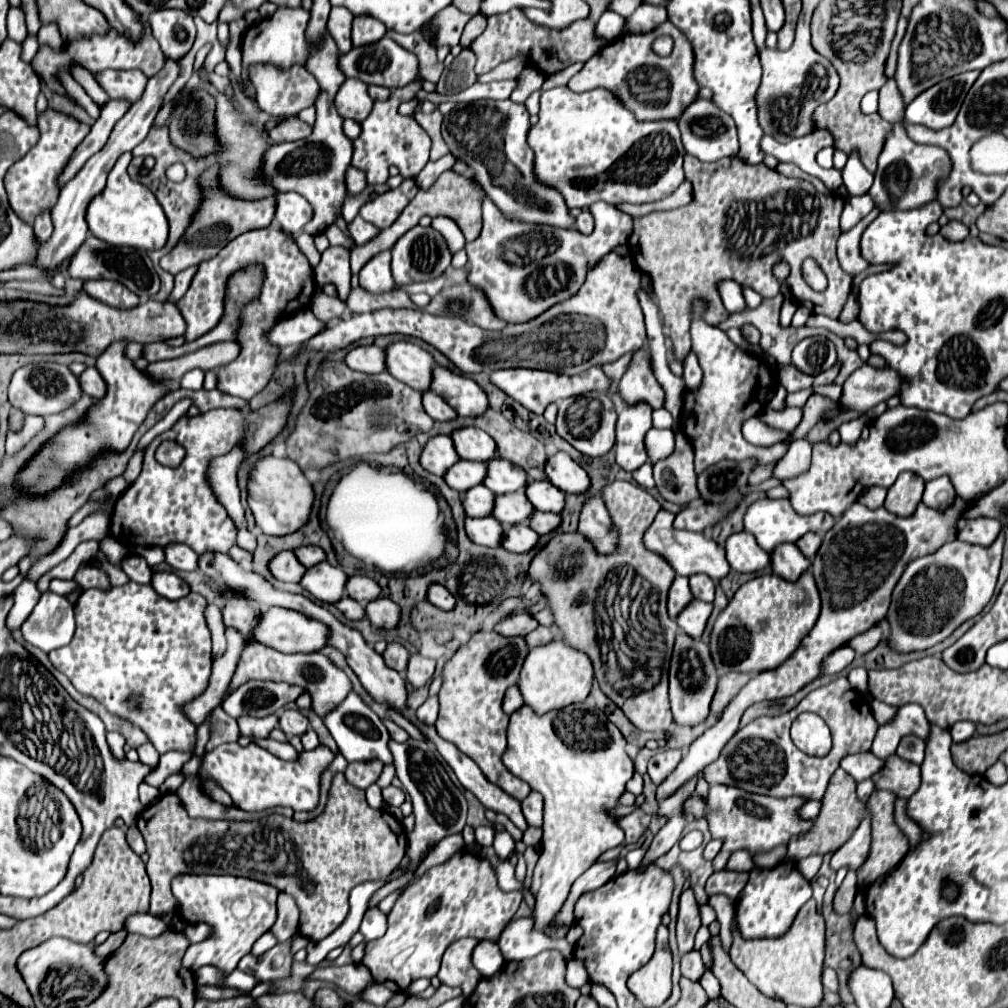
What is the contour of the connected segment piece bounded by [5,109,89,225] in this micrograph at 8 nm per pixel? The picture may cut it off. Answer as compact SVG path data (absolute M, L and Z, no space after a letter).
M47 109L39 115L39 141L29 149L29 153L13 163L5 175L5 189L9 195L9 203L13 211L31 225L35 221L35 213L45 207L53 207L59 197L59 187L55 185L55 177L59 177L63 165L67 165L75 147L85 139L89 133L89 125L83 125L63 113Z

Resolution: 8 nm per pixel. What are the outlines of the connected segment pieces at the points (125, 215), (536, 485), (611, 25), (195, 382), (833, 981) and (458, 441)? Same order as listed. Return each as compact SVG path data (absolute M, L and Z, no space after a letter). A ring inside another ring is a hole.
M123 153L115 167L111 169L109 177L107 177L107 187L101 191L101 195L93 197L93 201L87 207L85 219L89 225L89 231L107 241L109 245L131 245L137 249L161 249L167 241L167 217L159 205L159 201L155 199L155 195L141 185L139 181L133 181L127 173L127 165L131 161L131 153Z
M529 481L525 487L525 495L531 501L531 505L539 511L551 511L561 513L565 505L565 495L561 489L551 485L551 481Z
M605 11L595 25L595 37L611 41L621 33L621 29L623 29L623 17L619 17L613 11Z
M191 369L181 377L181 387L183 389L201 389L203 387L203 371L201 369Z
M823 967L823 973L821 973L821 983L823 983L823 989L837 993L837 975L835 975L835 971L833 971L833 969Z
M461 427L451 433L451 439L455 443L455 451L461 459L469 461L483 461L487 463L491 457L495 457L495 443L491 437L477 429L477 427Z

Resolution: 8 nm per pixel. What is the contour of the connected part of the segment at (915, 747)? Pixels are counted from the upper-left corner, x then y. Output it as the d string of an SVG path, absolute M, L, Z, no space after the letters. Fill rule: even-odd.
M907 735L903 737L903 741L899 743L897 747L897 755L911 761L911 763L917 763L921 765L923 763L923 751L925 751L925 743L923 739L919 737L913 737L913 735Z

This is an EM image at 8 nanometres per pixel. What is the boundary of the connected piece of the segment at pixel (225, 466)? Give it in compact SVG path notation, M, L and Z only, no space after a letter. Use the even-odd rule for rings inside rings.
M235 445L229 453L215 457L207 467L207 483L215 499L225 507L227 515L233 519L237 529L237 545L251 551L255 549L255 537L247 529L247 519L243 505L239 501L239 487L237 487L237 467L245 457L245 447Z

